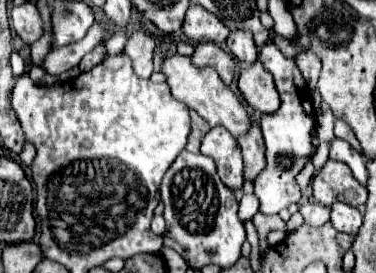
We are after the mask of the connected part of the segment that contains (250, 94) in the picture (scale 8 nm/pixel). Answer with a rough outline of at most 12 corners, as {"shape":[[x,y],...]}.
{"shape":[[260,62],[244,68],[238,88],[262,114],[278,110],[272,74]]}

